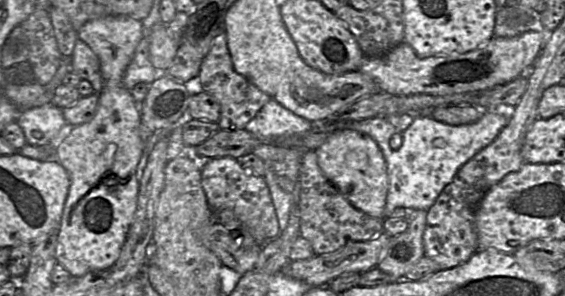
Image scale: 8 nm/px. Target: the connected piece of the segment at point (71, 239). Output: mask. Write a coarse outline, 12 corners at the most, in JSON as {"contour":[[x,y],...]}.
{"contour":[[128,16],[78,37],[99,58],[94,118],[56,150],[71,181],[56,260],[117,261],[137,208],[140,106],[123,77],[144,36]]}

